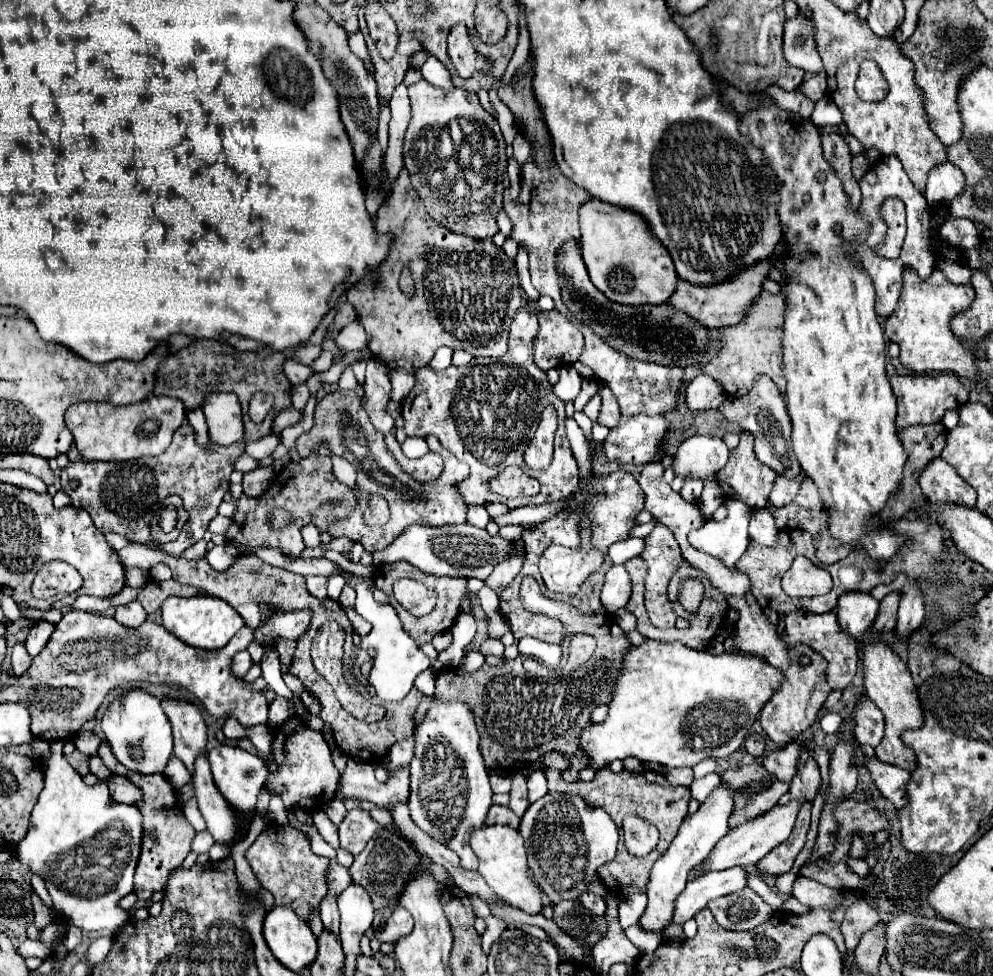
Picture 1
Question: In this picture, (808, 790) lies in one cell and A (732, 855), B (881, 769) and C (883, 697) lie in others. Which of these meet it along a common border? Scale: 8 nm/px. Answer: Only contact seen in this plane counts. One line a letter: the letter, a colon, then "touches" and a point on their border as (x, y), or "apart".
A: touches (797, 799)
B: apart
C: apart

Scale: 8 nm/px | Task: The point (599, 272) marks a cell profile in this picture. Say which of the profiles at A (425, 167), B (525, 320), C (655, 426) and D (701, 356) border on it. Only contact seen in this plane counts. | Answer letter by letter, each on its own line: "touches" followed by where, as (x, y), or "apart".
A: apart
B: apart
C: apart
D: touches (604, 293)

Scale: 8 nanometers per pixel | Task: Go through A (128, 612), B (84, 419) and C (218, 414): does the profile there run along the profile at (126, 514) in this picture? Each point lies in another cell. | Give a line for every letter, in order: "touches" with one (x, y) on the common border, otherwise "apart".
A: apart
B: touches (138, 457)
C: touches (224, 445)

